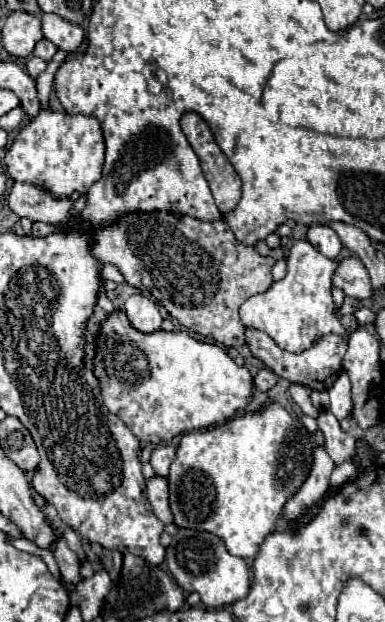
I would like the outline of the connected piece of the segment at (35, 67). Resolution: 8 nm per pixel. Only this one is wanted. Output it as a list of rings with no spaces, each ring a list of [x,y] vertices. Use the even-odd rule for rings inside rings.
[[[30,56],[30,60],[28,60],[28,64],[26,64],[26,68],[28,68],[28,74],[32,76],[32,78],[38,78],[44,70],[46,70],[46,60],[42,60],[42,58],[38,58],[38,56]]]

